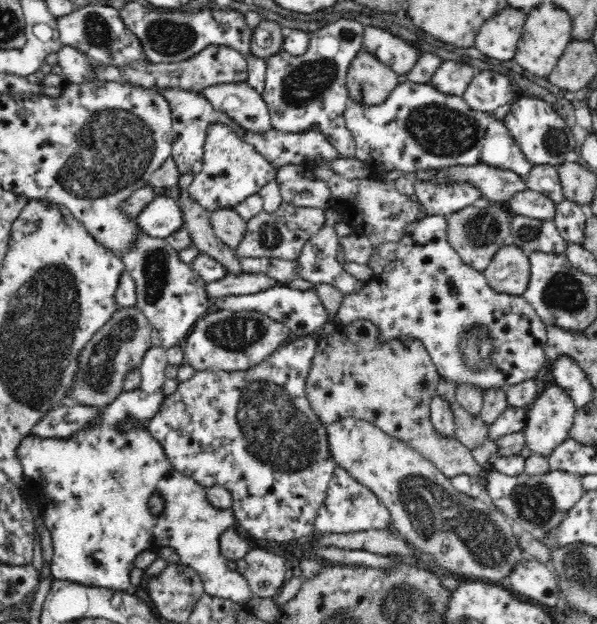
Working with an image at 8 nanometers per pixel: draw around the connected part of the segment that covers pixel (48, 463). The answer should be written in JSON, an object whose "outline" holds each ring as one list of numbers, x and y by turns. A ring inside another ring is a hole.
{"outline":[[157,346,146,351,138,367,142,376,140,387,129,392,123,391,114,403,103,408,102,417,95,428,88,426,87,430,69,438,43,438,30,434,18,445,16,456,22,464,27,489,42,510,45,526,52,536,54,554,48,572,56,580,128,591,131,587,128,575,135,566,136,555,146,549,157,551,168,545,178,552,182,564,190,566,201,576,204,593,246,605,254,596,253,591,244,575,228,568,219,544,222,533,237,521,233,508,219,510,214,507,208,501,205,489,190,477,180,474,168,462,160,442,145,429,147,421,159,413,165,399,162,386,169,366,166,351],[154,493,161,495,165,501,160,515,148,510,148,497]]}

